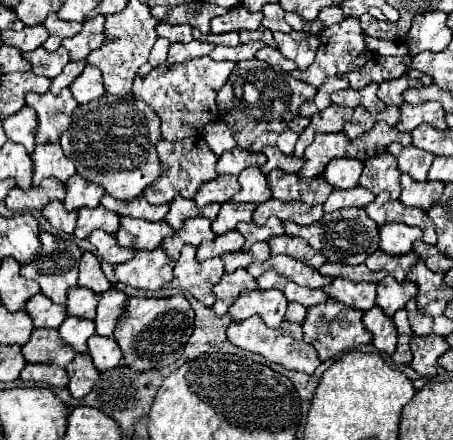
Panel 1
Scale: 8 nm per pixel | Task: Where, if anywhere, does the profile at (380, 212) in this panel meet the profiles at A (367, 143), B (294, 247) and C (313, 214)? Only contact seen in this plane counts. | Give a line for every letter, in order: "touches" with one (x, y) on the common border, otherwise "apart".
A: apart
B: apart
C: apart

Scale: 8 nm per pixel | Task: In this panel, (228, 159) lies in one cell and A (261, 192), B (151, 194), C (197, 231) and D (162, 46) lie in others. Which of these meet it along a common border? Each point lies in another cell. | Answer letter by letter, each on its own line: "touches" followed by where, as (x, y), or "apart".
A: touches (248, 166)
B: touches (216, 165)
C: apart
D: apart

